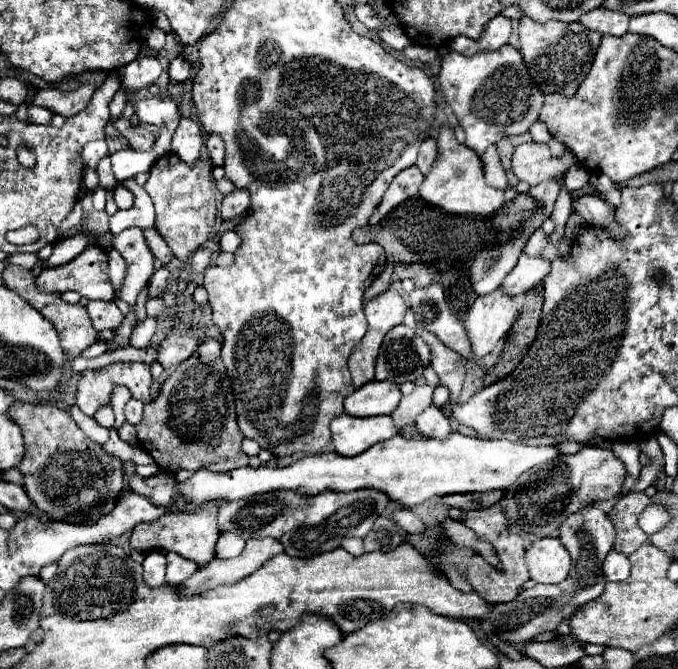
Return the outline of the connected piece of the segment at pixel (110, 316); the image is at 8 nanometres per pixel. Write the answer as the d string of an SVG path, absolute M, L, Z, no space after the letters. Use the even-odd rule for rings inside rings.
M92 300L86 305L86 308L98 334L108 328L118 328L124 320L124 314L118 310L114 300L112 302Z

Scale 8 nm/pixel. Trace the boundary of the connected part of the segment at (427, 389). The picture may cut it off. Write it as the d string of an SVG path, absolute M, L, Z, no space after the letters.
M418 384L412 394L402 396L398 408L390 414L394 420L394 426L398 428L398 434L402 434L406 428L414 426L416 416L424 412L428 406L432 406L432 392L434 388L428 384Z

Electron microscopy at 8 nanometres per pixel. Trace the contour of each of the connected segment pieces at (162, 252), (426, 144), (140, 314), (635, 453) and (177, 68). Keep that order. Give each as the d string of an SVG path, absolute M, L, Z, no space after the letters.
M154 228L144 230L144 236L146 236L146 242L148 242L148 246L150 246L150 250L152 250L152 254L154 254L154 258L156 258L158 262L168 264L168 262L174 258L170 246L164 242L164 238L162 238Z
M428 136L428 138L424 138L424 142L420 144L418 160L416 160L416 166L418 166L420 170L424 170L422 174L428 174L428 172L430 172L434 158L436 158L436 140Z
M148 284L145 285L145 287L142 289L140 294L138 295L137 301L136 301L136 307L135 307L135 312L136 312L136 317L138 322L142 322L147 318L147 313L146 313L146 301L148 298Z
M616 440L612 444L612 452L624 462L626 466L626 482L624 482L624 488L622 488L622 494L626 490L630 490L634 484L636 484L636 478L642 470L640 466L640 444L634 442L634 440Z
M178 56L178 58L174 58L174 60L170 62L168 74L170 74L170 80L172 80L172 82L182 84L182 82L188 80L188 76L190 76L190 64L188 64L182 56Z

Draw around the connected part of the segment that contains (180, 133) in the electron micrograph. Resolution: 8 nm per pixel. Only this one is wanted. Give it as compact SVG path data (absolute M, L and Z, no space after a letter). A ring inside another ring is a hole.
M182 118L172 138L172 152L188 166L194 166L202 158L202 148L204 148L202 128L196 122Z

